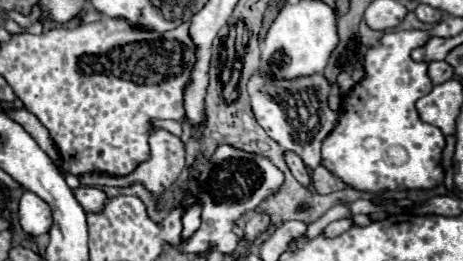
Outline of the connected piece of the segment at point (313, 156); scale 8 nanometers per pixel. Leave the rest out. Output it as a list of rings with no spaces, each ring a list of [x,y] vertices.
[[[256,73],[248,83],[252,97],[252,111],[264,131],[284,149],[296,149],[296,153],[308,165],[320,165],[320,141],[330,133],[336,123],[336,111],[328,109],[330,85],[322,75],[300,77],[294,81],[274,81],[262,73]]]

